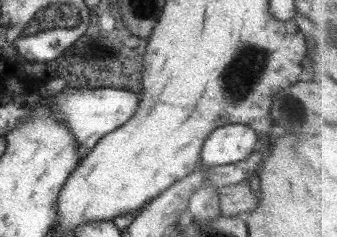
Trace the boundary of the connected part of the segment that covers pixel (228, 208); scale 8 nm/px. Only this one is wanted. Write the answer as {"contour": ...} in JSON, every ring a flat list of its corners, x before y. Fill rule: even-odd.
{"contour":[[248,180,235,185,220,187,218,194,222,217,234,217,240,213,255,211,260,201,258,193,252,191]]}

